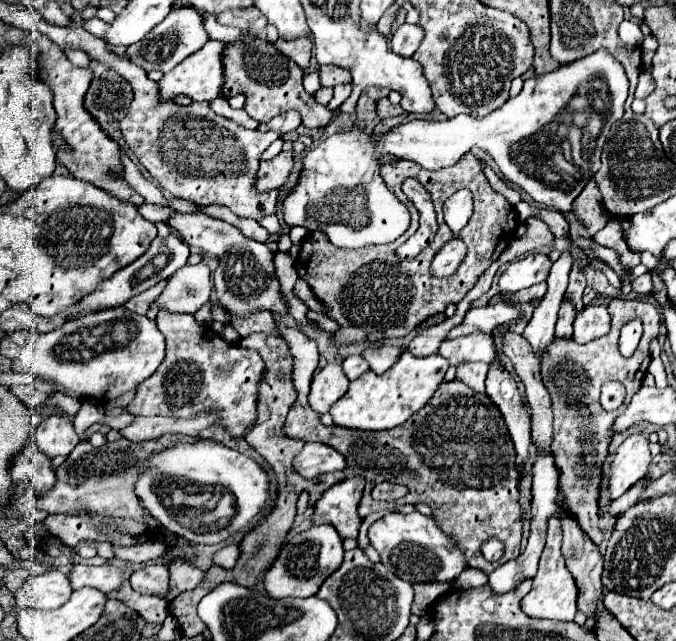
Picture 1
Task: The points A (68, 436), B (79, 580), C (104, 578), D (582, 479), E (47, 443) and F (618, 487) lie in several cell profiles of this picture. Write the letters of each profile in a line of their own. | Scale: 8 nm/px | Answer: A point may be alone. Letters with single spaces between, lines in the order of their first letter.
A E
B C
D
F

